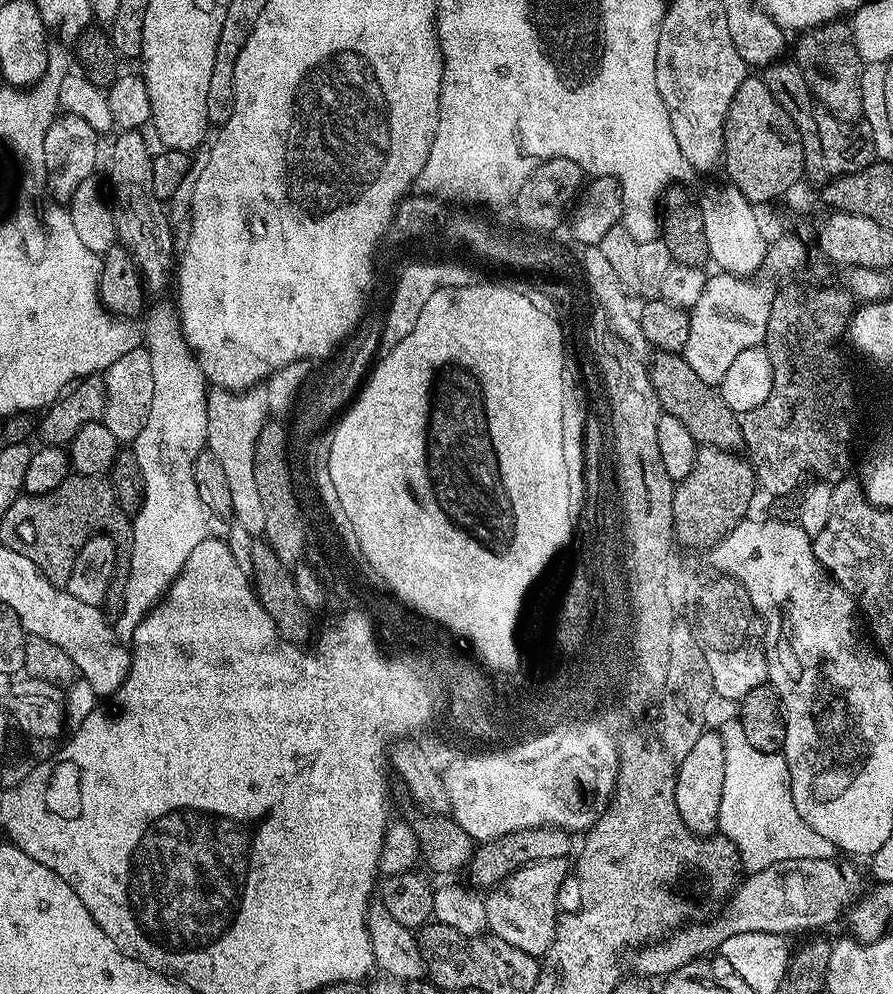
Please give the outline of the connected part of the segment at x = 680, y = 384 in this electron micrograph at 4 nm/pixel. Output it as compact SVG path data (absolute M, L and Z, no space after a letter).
M656 352L647 361L646 367L654 386L654 394L660 403L661 413L678 418L678 422L682 422L682 426L686 426L686 430L694 434L697 445L714 446L727 452L743 449L741 417L730 406L726 406L726 402L713 385L698 378L698 373L690 367L690 362L684 360L681 353Z

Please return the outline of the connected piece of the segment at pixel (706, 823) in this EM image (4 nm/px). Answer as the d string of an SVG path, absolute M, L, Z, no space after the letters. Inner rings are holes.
M706 730L690 749L690 754L679 757L674 786L674 802L678 802L678 814L691 832L711 836L720 827L722 806L722 782L726 782L726 752L719 731Z

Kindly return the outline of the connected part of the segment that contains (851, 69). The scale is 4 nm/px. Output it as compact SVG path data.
M843 19L831 20L829 24L807 29L797 40L800 41L796 44L794 59L806 74L806 82L816 98L817 105L839 120L859 121L864 114L862 70L865 63L854 46L851 23Z

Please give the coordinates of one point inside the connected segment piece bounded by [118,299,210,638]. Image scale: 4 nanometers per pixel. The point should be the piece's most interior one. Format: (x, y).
(172, 519)

